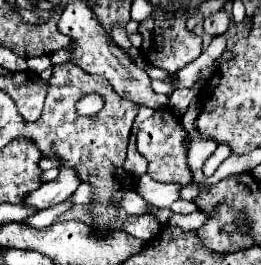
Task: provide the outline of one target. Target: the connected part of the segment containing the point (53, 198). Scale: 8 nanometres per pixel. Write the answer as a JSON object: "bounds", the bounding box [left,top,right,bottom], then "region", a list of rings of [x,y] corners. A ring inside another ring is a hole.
{"bounds":[24,167,80,209],"region":[[[60,167],[60,175],[54,181],[44,183],[36,191],[32,191],[32,195],[24,199],[24,205],[32,205],[36,209],[48,209],[68,199],[78,185],[80,177],[76,175],[76,171],[72,171],[72,167]]]}

